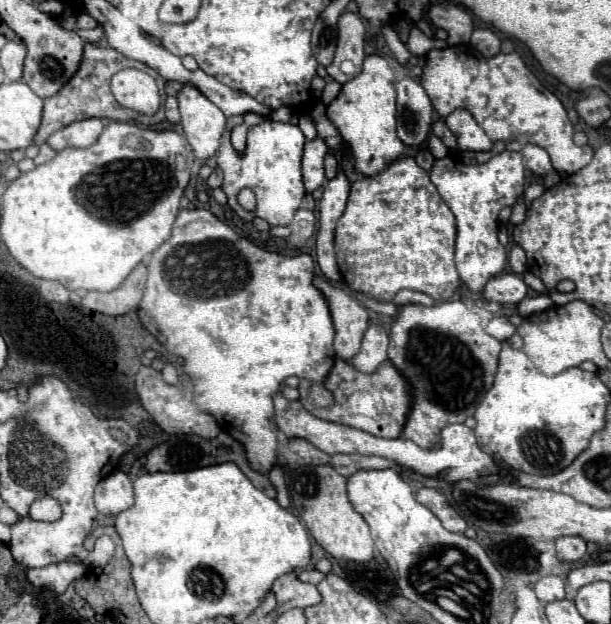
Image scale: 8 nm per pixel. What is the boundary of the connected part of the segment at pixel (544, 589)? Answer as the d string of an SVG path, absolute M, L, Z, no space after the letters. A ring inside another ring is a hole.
M545 576L535 584L535 594L541 602L555 602L565 598L565 580L561 576Z

